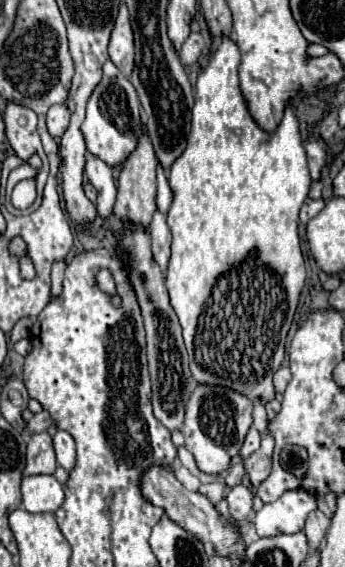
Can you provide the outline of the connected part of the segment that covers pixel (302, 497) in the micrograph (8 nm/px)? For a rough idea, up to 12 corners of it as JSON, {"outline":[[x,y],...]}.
{"outline":[[303,489],[285,491],[255,517],[259,537],[299,533],[317,509]]}

